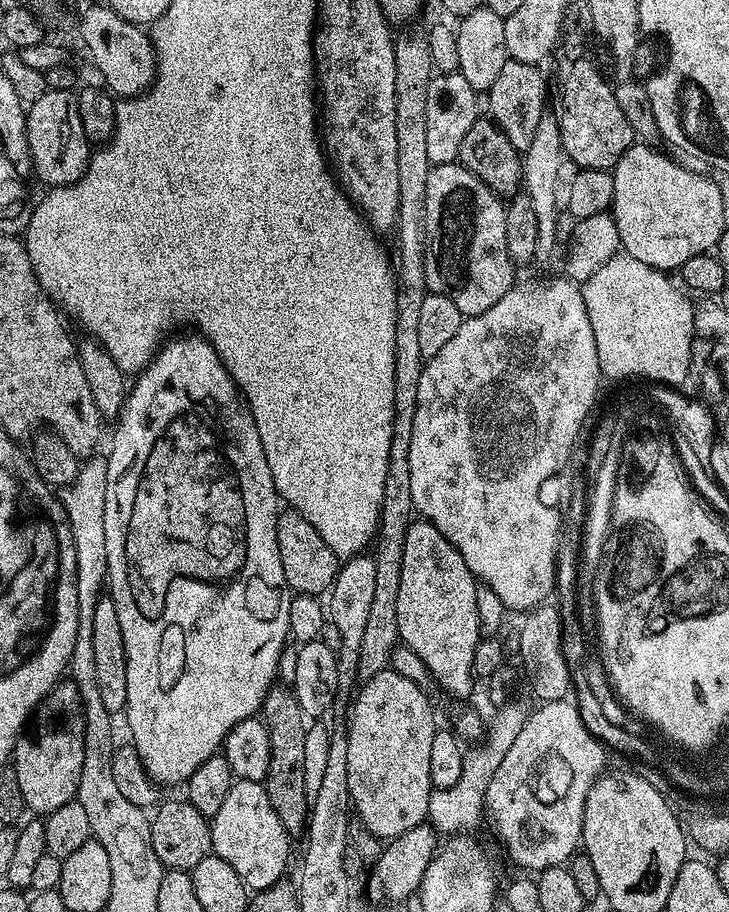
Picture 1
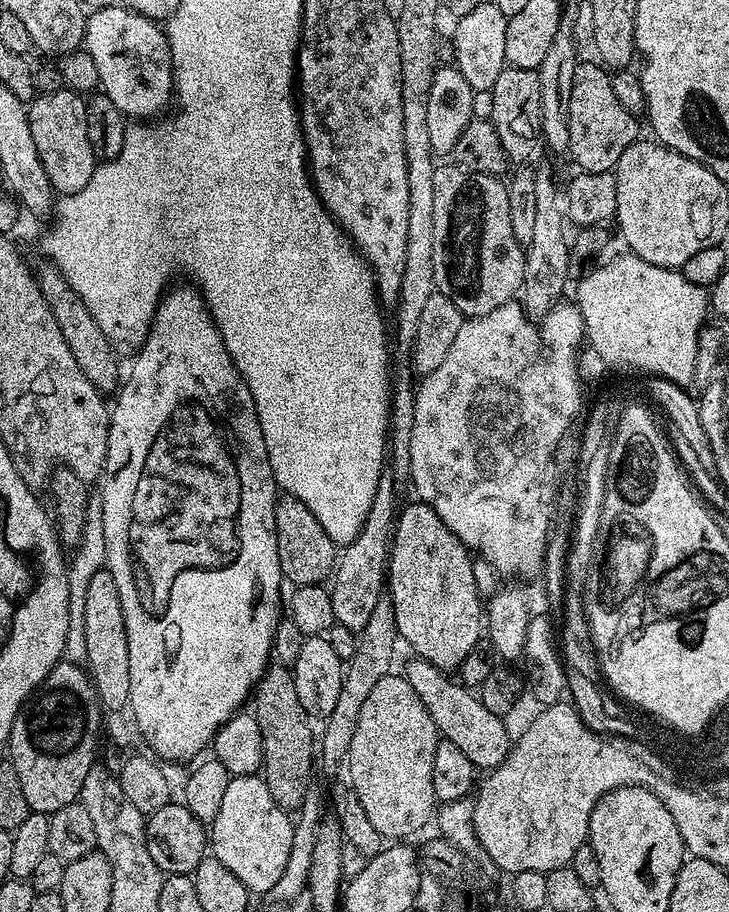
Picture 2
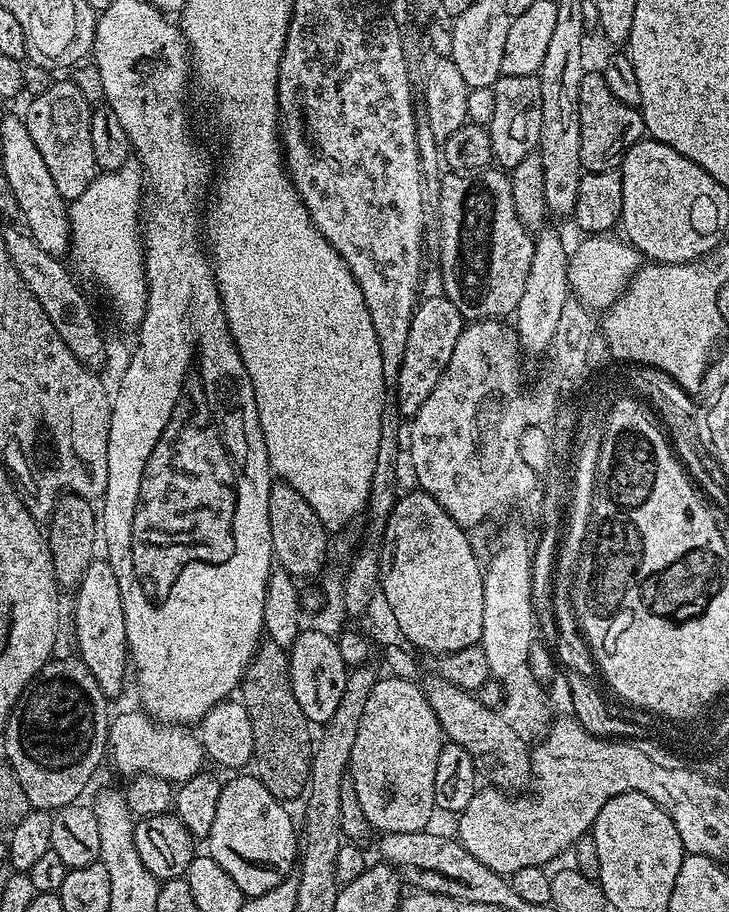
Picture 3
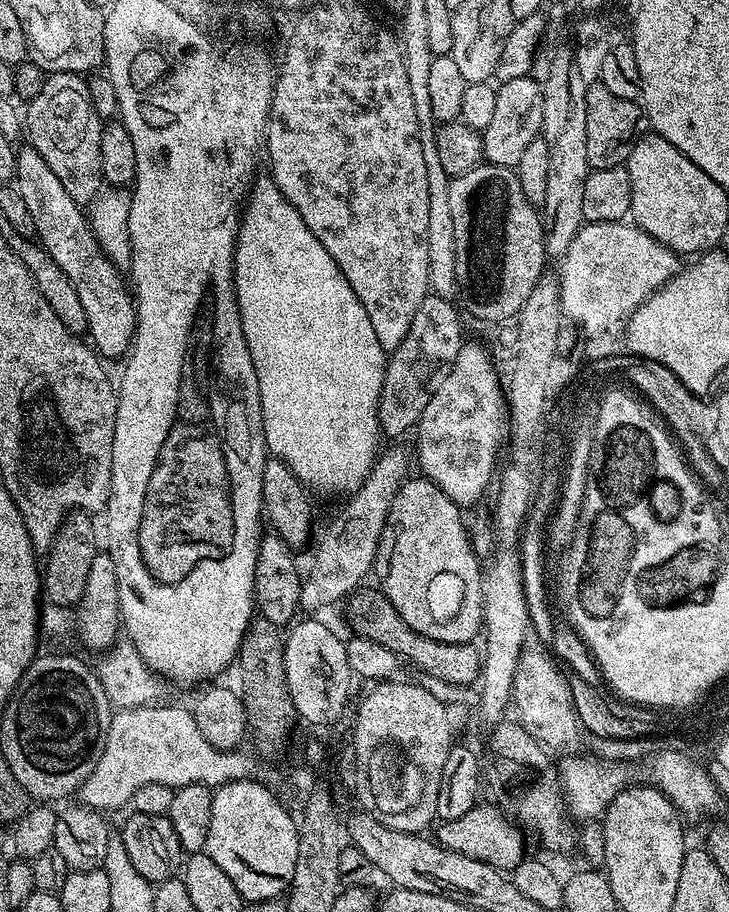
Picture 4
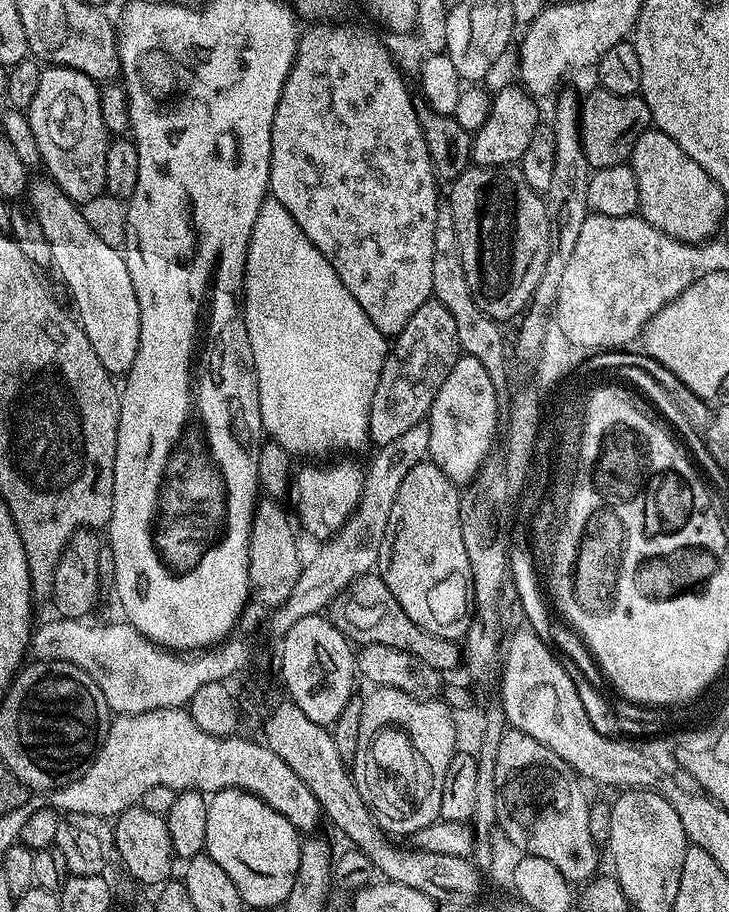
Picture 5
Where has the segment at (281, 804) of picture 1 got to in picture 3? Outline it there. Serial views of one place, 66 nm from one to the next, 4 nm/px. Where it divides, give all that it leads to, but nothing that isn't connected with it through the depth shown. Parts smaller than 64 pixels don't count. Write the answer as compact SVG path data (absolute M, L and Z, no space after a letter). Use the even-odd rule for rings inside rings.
M269 639L261 641L252 656L251 663L248 664L248 668L244 672L238 692L240 699L247 708L247 713L250 714L250 722L253 727L255 738L254 768L256 775L276 800L287 801L286 798L301 789L302 792L309 785L314 747L313 735L312 738L310 736L310 730L312 730L310 721L305 718L302 708L298 704L298 698L294 695L293 678L290 674L287 649L274 644Z

